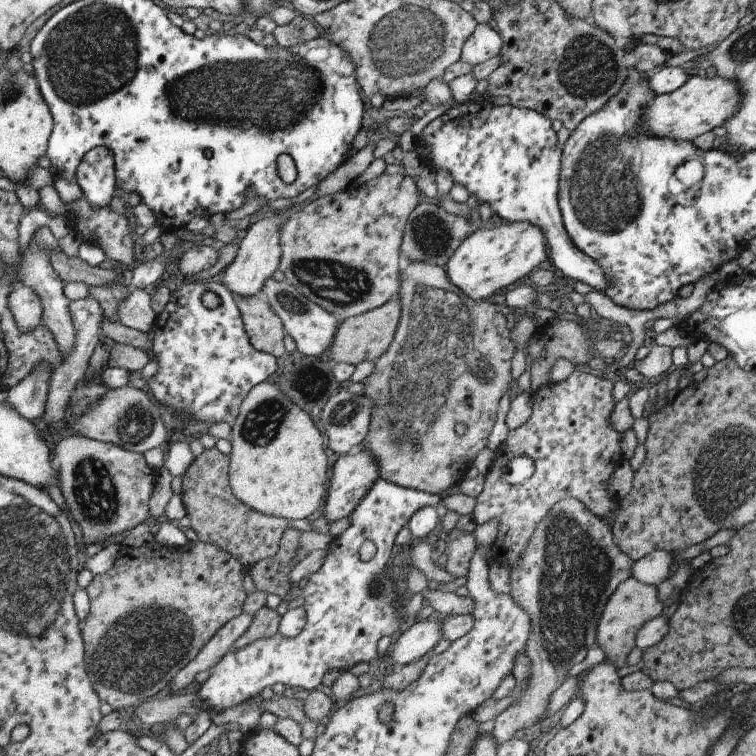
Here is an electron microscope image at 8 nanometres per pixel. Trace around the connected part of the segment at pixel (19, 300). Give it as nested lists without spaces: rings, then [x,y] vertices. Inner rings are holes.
[[[18,284],[9,292],[9,309],[23,333],[29,333],[42,324],[43,306],[30,287]]]

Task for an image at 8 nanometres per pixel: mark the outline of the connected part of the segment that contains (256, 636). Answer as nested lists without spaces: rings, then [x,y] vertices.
[[[265,606],[256,614],[253,614],[251,623],[247,626],[246,632],[243,632],[238,640],[235,640],[232,651],[243,649],[261,638],[270,638],[279,634],[278,625],[281,616],[275,610],[270,610]]]

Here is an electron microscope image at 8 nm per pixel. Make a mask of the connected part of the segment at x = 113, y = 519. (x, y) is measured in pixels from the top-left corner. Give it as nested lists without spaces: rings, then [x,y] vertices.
[[[77,433],[56,445],[53,465],[59,472],[65,502],[72,518],[79,523],[85,543],[122,533],[151,519],[149,500],[158,469],[146,463],[143,453]]]

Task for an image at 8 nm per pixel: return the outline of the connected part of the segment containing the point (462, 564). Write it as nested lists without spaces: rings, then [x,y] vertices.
[[[472,533],[461,535],[457,540],[445,538],[443,552],[447,555],[444,569],[458,577],[469,573],[469,564],[477,547],[476,537]]]

